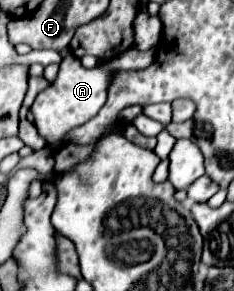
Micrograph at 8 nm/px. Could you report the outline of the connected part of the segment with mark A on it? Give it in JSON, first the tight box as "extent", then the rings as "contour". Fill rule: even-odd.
{"extent":[31,49,155,145],"contour":[[[131,49],[131,51],[125,51],[119,57],[115,57],[111,63],[97,65],[95,69],[85,69],[81,65],[81,61],[75,55],[69,53],[61,61],[61,69],[59,69],[59,75],[57,75],[57,93],[55,93],[55,81],[53,81],[45,91],[41,91],[37,95],[35,103],[31,105],[31,111],[35,115],[35,127],[37,127],[39,135],[43,135],[49,145],[53,145],[53,143],[61,141],[67,131],[71,131],[73,127],[79,127],[85,121],[89,121],[93,115],[97,115],[97,111],[107,101],[109,73],[115,71],[115,69],[143,69],[153,61],[153,55],[155,55],[153,51],[155,49],[149,49],[149,51]]]}

